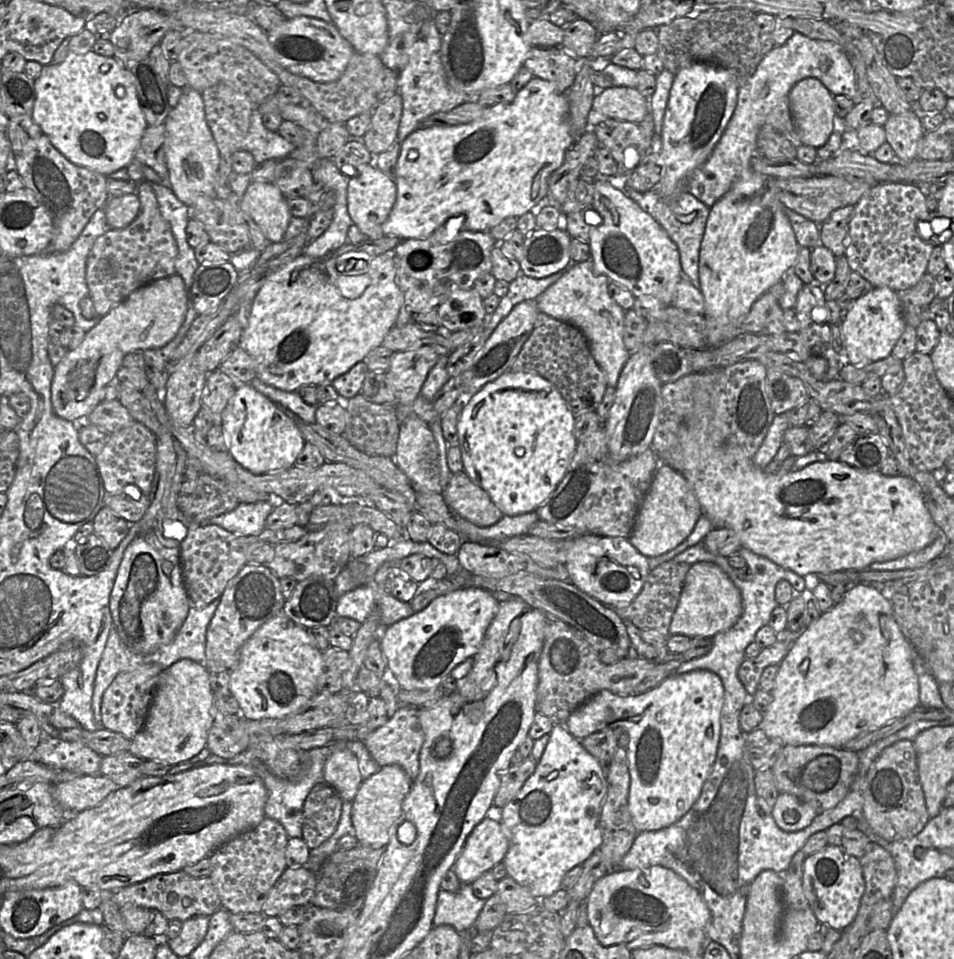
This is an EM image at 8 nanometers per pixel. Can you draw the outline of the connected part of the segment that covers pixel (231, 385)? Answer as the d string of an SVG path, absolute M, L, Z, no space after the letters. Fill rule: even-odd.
M220 368L208 373L202 395L202 406L209 408L214 415L214 424L221 425L221 414L238 386Z

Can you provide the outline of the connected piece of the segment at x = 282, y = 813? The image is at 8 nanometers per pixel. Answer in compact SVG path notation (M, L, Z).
M327 745L307 751L305 753L305 774L296 781L289 781L275 776L262 762L246 751L232 758L228 758L227 763L219 764L245 765L254 768L263 780L267 790L265 816L279 822L284 827L289 838L302 838L303 807L305 799L315 785L324 782L324 765L327 758L335 749L337 749L336 745Z

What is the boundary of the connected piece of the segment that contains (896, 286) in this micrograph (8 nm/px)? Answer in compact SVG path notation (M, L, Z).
M885 182L872 186L854 206L854 214L849 222L849 243L844 252L849 267L859 273L873 287L889 287L894 291L913 287L927 272L928 259L934 245L923 240L918 233L918 223L930 219L925 205L926 197L913 183Z

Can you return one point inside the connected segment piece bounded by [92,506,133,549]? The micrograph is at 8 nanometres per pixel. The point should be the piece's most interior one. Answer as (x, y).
(110, 527)

